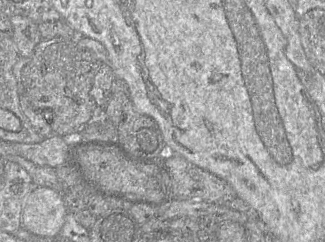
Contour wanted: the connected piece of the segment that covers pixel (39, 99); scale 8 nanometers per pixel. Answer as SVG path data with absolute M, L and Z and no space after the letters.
M42 39L36 45L30 62L23 68L23 83L32 106L53 119L53 134L79 133L90 120L97 107L90 90L101 64L92 51L70 39Z

